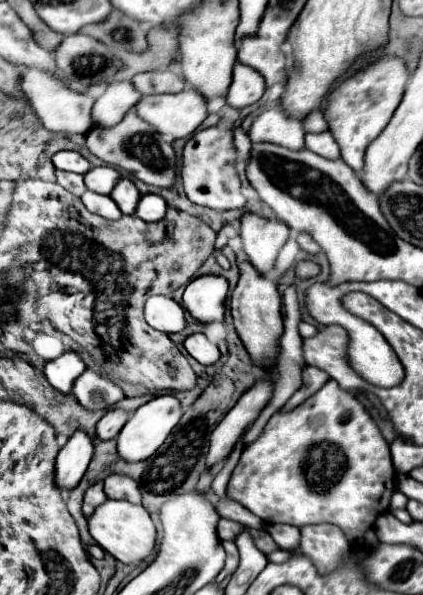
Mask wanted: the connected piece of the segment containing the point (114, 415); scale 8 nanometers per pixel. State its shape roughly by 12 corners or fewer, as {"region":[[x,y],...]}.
{"region":[[110,409],[96,425],[100,439],[114,439],[126,425],[126,409]]}

